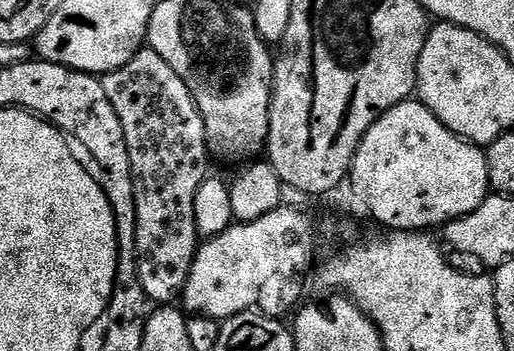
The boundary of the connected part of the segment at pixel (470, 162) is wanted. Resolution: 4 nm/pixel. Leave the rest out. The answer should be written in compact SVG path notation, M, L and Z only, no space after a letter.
M409 100L400 102L394 108L390 108L380 117L373 126L366 132L366 136L360 141L360 146L356 150L356 155L352 161L352 169L350 171L352 179L352 193L355 201L360 202L384 225L389 231L407 230L409 232L428 232L437 226L443 227L445 224L452 222L455 218L464 218L470 212L474 212L474 208L478 208L478 204L482 204L484 199L490 193L488 184L488 165L486 164L486 153L475 142L467 142L464 138L459 138L453 130L447 130L439 120L433 116L432 111L426 109L424 103L419 100Z

